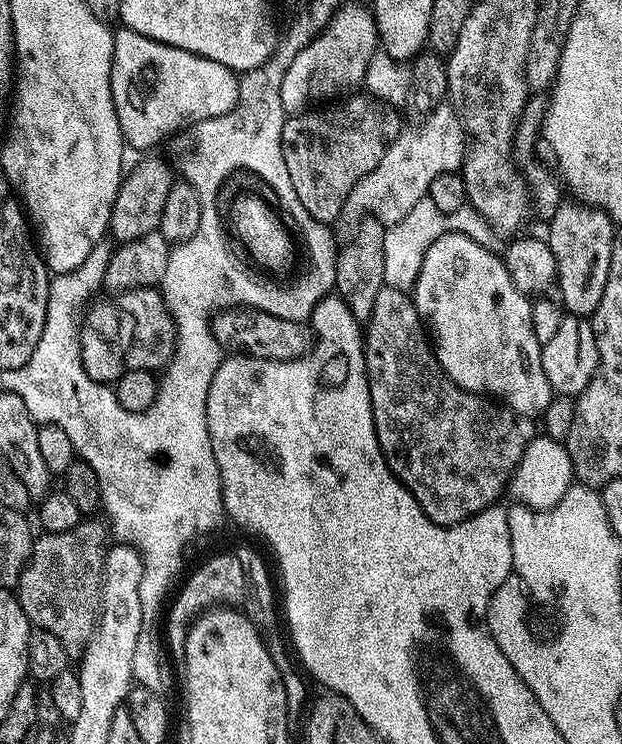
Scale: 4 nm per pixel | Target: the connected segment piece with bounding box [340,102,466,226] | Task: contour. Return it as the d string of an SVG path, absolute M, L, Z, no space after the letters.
M448 102L438 105L421 124L424 124L421 128L401 130L394 142L390 142L386 154L382 154L378 166L350 190L340 212L343 223L355 226L365 216L373 216L385 226L402 222L402 218L414 210L414 205L427 197L430 182L434 182L438 174L461 171L466 155L466 135L452 105Z

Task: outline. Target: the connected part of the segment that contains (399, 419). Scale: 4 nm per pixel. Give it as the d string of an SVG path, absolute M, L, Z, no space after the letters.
M385 286L378 290L378 298L374 298L374 310L366 321L364 338L364 369L368 375L368 389L370 390L370 406L374 414L374 430L378 438L378 446L390 466L390 470L414 494L418 506L433 520L435 524L451 526L470 518L479 512L487 512L501 499L504 487L509 487L512 475L516 473L516 467L520 464L522 454L526 454L526 446L537 435L538 428L534 425L533 417L518 414L513 408L506 408L503 404L486 396L477 396L474 392L468 392L460 388L444 373L442 366L436 361L436 353L430 343L430 337L420 320L418 310L414 306L411 295L403 288L389 288Z

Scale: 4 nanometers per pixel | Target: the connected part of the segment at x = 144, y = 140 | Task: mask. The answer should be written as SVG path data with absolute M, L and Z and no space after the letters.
M121 27L119 31L112 38L112 101L129 149L155 149L155 144L182 131L187 124L198 126L203 120L218 118L238 102L237 73L222 62L210 62L210 58L166 46L129 28Z

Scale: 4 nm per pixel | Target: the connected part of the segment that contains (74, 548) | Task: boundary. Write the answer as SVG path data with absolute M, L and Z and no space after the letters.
M84 518L74 530L66 534L44 532L32 542L32 553L28 564L21 572L18 585L18 599L33 629L54 634L70 658L80 658L100 622L100 587L104 573L104 559L110 547L110 528L103 519Z

